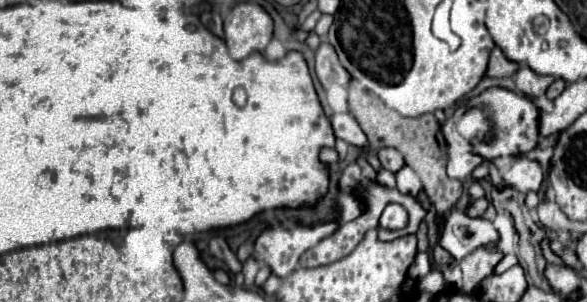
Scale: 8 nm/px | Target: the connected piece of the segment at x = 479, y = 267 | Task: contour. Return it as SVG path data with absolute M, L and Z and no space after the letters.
M475 249L475 253L467 255L459 263L459 267L463 269L463 285L479 285L493 273L501 257L503 253L499 249Z

